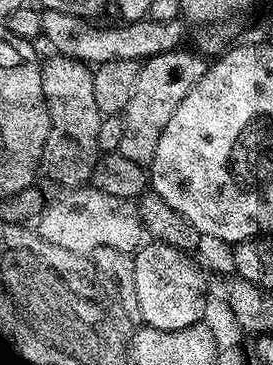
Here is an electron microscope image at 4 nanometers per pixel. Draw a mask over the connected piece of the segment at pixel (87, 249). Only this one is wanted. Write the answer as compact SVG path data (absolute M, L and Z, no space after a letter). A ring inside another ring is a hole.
M82 186L65 194L65 197L51 208L40 217L41 236L51 247L58 248L61 252L92 257L104 252L133 254L142 247L141 215L132 200L114 198L112 194L103 194L95 187Z

